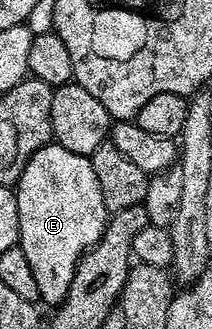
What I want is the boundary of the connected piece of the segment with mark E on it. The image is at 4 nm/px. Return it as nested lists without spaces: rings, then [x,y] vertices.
[[[51,144],[40,148],[32,156],[32,160],[28,160],[28,164],[24,168],[24,172],[18,181],[16,193],[18,196],[18,242],[22,247],[25,258],[28,259],[28,264],[32,264],[32,276],[36,279],[39,299],[41,299],[43,303],[46,301],[47,304],[50,305],[50,308],[56,308],[68,296],[68,288],[72,288],[72,276],[76,272],[78,262],[81,260],[82,255],[85,254],[87,250],[92,249],[107,233],[108,212],[104,208],[104,196],[100,196],[100,183],[96,181],[96,172],[92,172],[92,164],[87,155],[68,152],[68,148]]]

